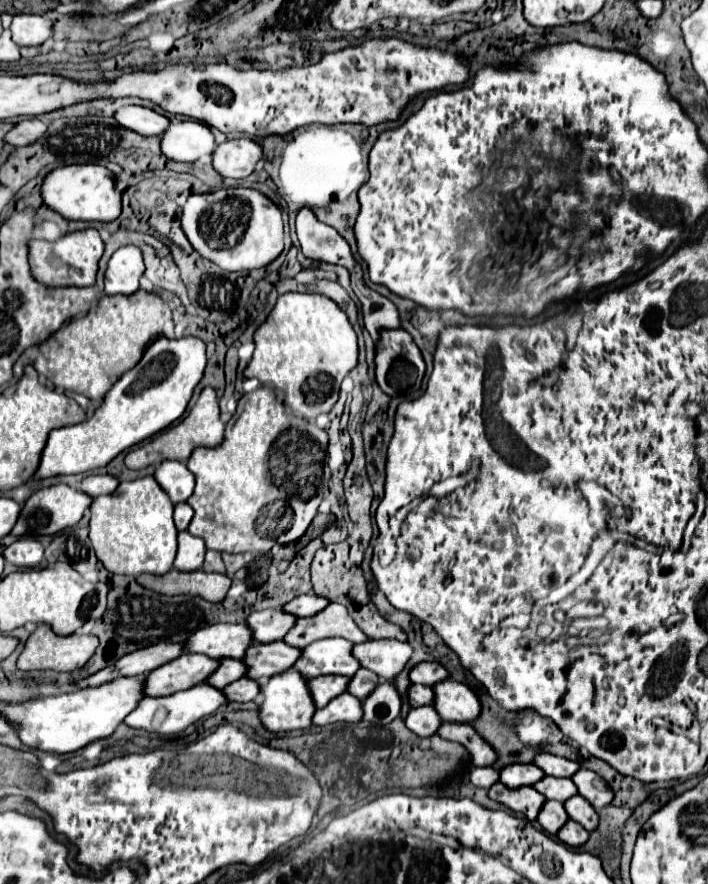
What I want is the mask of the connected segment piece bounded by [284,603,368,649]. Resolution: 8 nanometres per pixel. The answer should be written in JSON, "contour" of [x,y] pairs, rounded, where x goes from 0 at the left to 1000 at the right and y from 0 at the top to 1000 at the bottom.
{"contour":[[[466,682],[458,691],[441,698],[421,700],[421,705],[401,721],[401,725],[410,727],[412,732],[429,734],[435,732],[435,727],[463,723],[463,721],[486,721],[497,727],[520,725],[514,714],[508,714],[508,709],[492,696],[492,689],[480,682]]]}

